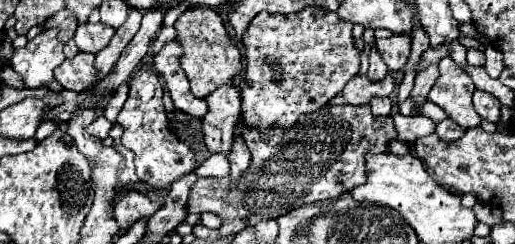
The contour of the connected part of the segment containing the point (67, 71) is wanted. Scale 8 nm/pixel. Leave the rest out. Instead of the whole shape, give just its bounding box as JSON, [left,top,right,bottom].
[54,52,97,90]

